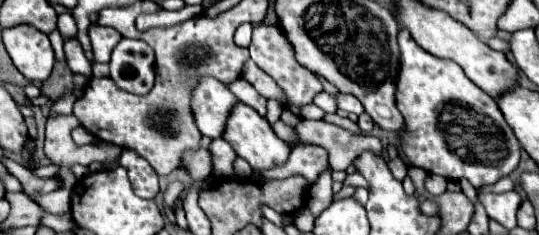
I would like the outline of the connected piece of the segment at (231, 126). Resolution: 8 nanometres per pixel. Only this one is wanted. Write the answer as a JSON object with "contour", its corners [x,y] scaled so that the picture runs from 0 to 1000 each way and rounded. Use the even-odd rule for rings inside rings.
{"contour":[[[442,434],[427,485],[423,485],[423,511],[419,511],[419,536],[416,536],[416,570],[412,587],[434,630],[434,647],[453,672],[471,723],[494,723],[494,715],[508,715],[508,706],[523,706],[534,664],[538,664],[538,630],[527,596],[519,596],[494,502],[486,502],[471,460]]]}

